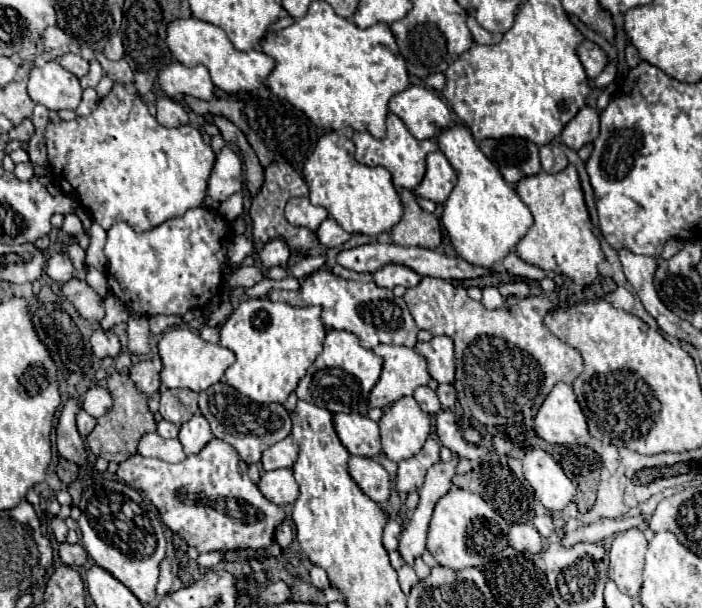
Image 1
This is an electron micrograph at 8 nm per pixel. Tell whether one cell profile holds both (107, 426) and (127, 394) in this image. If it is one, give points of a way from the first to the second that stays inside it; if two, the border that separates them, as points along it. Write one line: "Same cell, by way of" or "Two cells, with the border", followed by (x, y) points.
Same cell, by way of (119, 409)

